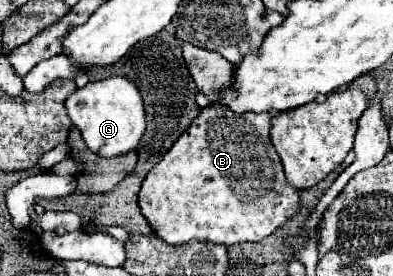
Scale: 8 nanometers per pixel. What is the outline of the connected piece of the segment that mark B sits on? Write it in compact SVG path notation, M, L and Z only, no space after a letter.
M211 104L191 122L179 136L163 160L151 168L139 192L139 206L149 220L153 232L169 244L185 244L189 240L209 240L231 246L237 242L259 242L281 228L301 208L299 192L285 180L279 154L271 138L271 114L247 112L237 114L221 104Z

